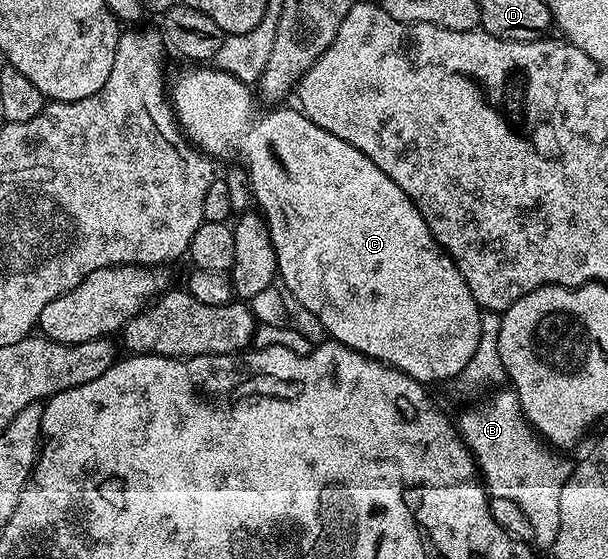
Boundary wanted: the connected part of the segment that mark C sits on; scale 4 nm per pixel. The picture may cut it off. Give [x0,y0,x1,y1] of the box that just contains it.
[171,67,482,383]

